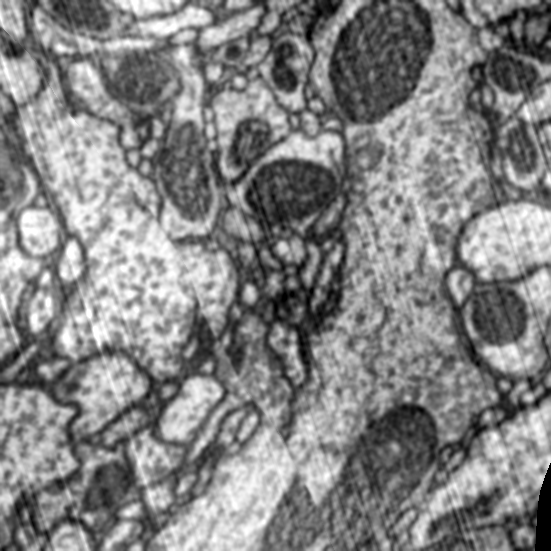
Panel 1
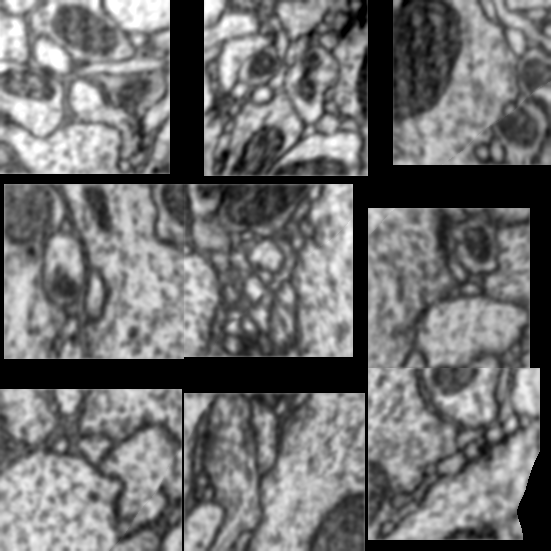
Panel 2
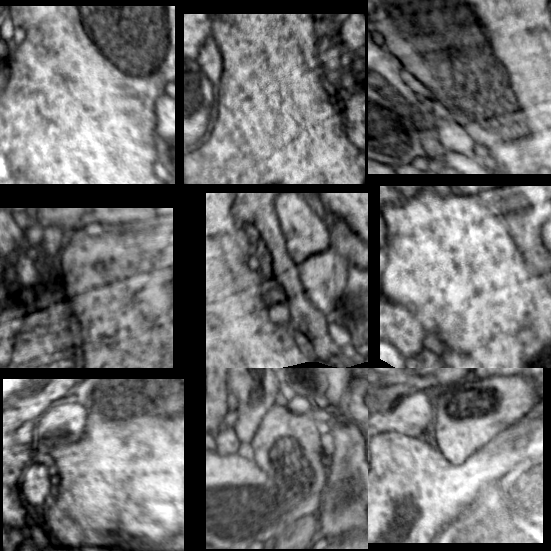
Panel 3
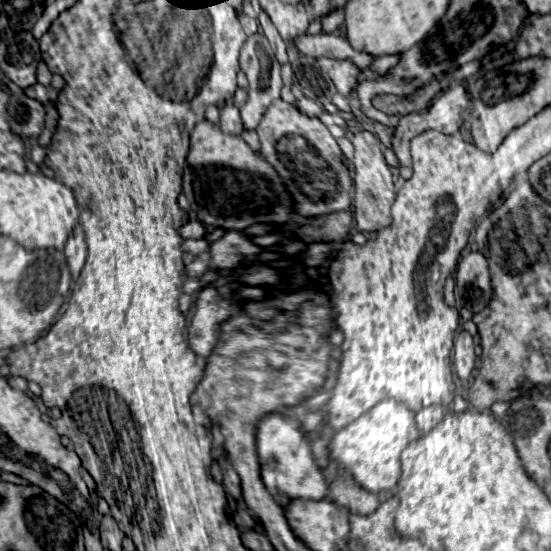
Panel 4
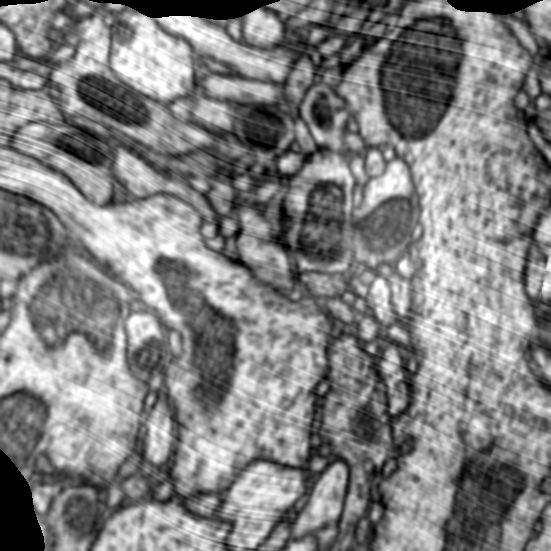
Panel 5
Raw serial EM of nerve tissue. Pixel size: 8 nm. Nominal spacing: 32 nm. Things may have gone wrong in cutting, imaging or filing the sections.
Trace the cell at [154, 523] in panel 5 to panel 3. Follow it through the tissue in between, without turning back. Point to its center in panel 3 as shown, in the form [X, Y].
[451, 256]

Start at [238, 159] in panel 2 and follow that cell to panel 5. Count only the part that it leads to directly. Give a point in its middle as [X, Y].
[318, 218]

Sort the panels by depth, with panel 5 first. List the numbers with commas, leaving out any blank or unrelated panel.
5, 4, 3, 2, 1

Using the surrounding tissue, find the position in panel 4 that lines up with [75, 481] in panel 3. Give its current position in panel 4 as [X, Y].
[492, 347]

